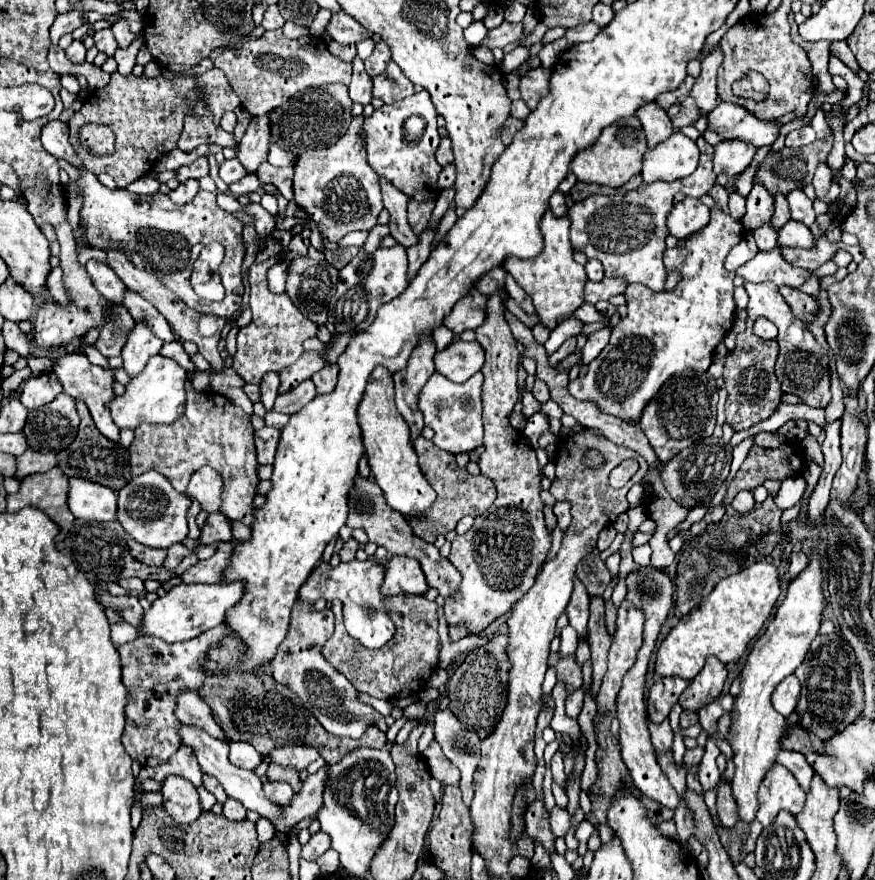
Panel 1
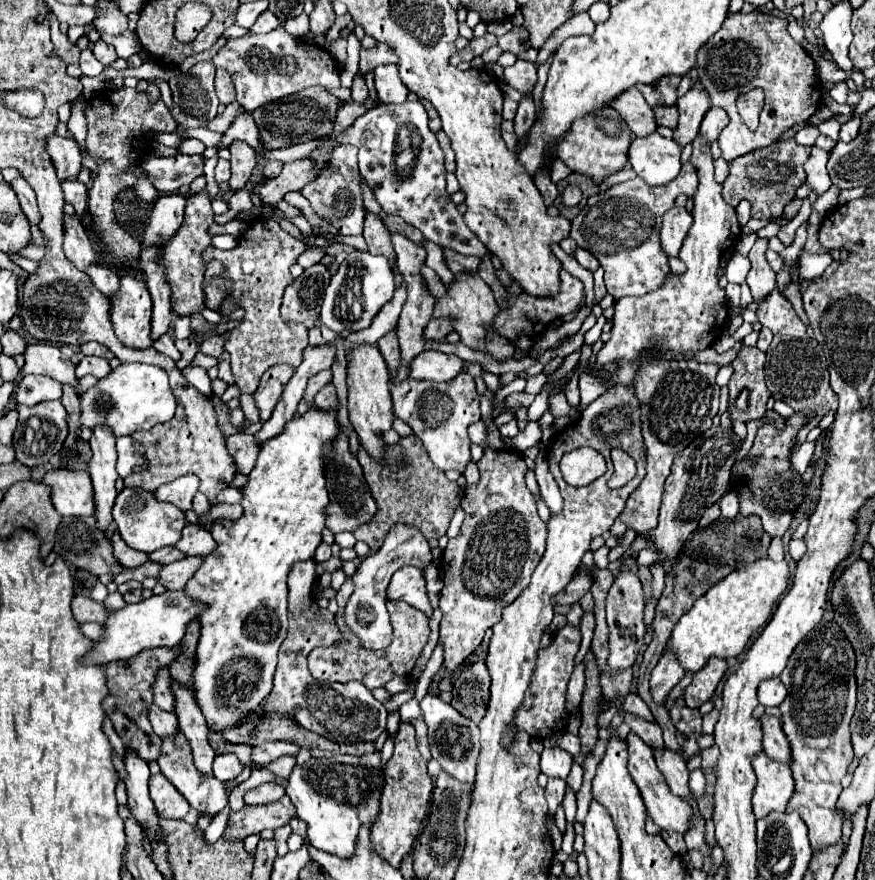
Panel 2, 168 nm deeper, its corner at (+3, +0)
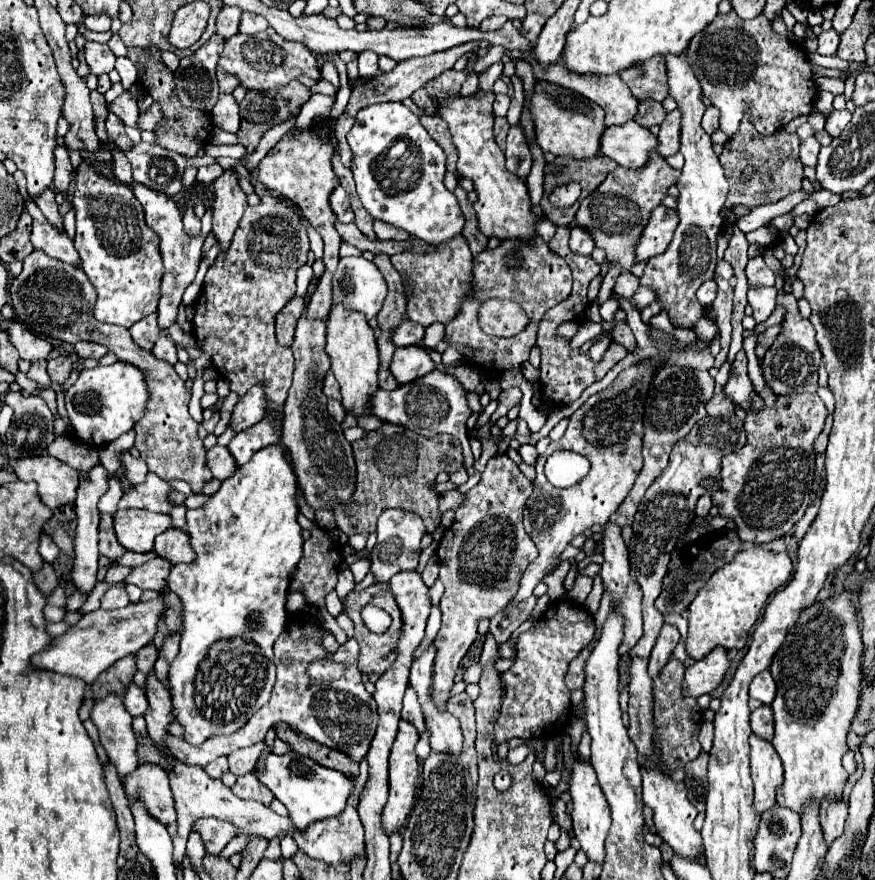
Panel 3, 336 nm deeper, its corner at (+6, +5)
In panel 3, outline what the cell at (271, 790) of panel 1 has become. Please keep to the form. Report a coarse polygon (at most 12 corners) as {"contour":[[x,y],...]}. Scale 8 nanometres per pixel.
{"contour":[[253,773],[235,781],[231,791],[239,799],[253,799],[263,805],[273,793]]}

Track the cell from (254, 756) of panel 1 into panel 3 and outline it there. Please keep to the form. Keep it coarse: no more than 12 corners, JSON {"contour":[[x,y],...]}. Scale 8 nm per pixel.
{"contour":[[227,757],[205,767],[205,773],[219,779],[229,769]]}

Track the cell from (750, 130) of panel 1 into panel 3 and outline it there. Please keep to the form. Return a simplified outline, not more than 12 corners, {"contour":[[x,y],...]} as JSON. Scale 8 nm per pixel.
{"contour":[[707,107],[703,129],[713,135],[719,129],[719,109]]}

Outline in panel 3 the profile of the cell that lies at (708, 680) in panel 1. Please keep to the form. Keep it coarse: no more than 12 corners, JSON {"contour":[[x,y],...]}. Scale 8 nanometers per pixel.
{"contour":[[713,649],[687,667],[683,695],[711,693],[729,669],[727,651]]}

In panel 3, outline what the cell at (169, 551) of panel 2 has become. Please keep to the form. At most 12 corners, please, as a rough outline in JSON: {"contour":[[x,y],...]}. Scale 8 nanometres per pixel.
{"contour":[[127,551],[111,565],[137,567],[155,557],[155,553]]}

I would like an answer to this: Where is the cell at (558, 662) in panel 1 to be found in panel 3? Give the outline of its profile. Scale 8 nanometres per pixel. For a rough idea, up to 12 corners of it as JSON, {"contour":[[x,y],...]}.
{"contour":[[569,597],[517,637],[495,741],[551,739],[565,675],[595,635]]}

